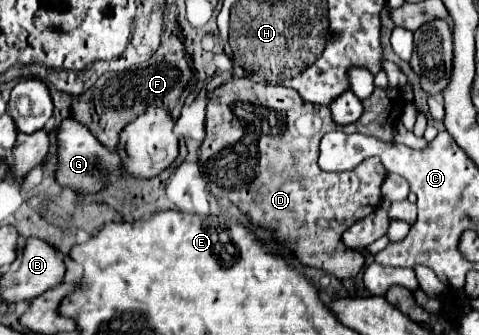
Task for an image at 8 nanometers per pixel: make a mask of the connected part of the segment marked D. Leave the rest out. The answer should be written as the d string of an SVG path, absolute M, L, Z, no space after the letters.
M232 79L220 85L208 99L206 111L206 141L200 147L200 165L214 197L230 199L254 225L272 229L276 239L296 253L296 257L310 267L324 269L336 279L356 279L364 267L364 255L346 247L340 239L342 233L356 221L376 211L382 203L380 185L386 177L382 161L370 157L356 169L346 173L326 173L318 167L318 143L328 131L364 133L386 143L394 143L392 127L402 115L402 95L398 89L376 89L370 99L364 99L364 115L350 125L322 121L322 107L306 103L294 89L280 85L254 83L250 79Z

